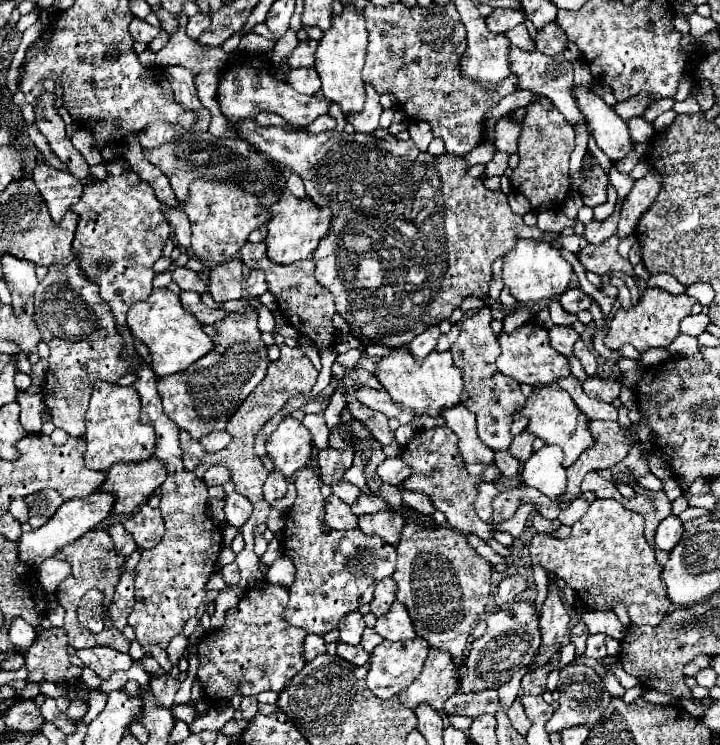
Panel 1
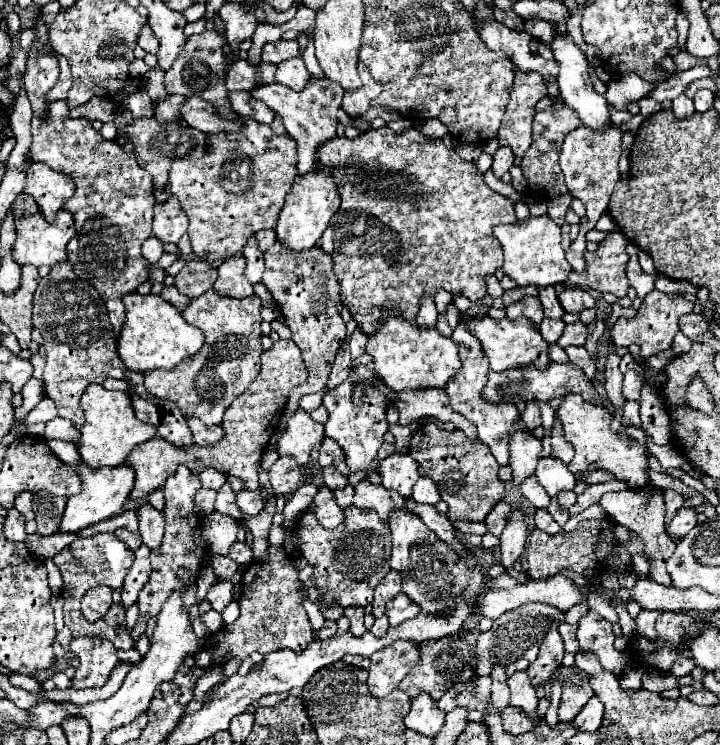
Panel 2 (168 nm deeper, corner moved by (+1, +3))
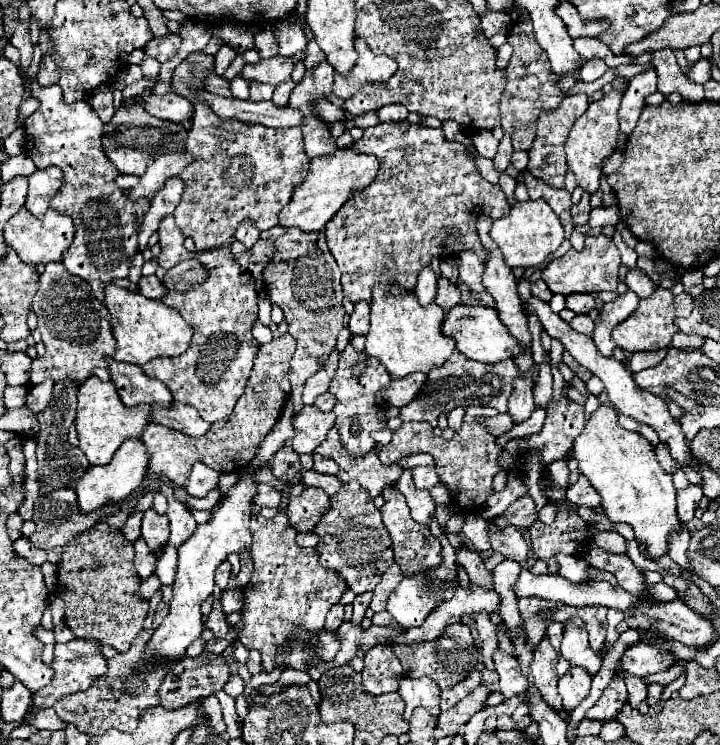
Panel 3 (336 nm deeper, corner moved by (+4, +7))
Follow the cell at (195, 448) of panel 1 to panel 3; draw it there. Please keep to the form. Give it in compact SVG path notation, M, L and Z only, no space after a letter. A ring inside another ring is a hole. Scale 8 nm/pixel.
M109 359L109 373L121 401L127 407L137 407L137 405L165 407L173 403L173 395L169 393L167 385L163 385L161 381L149 379L143 373L143 369L137 365L117 363L115 359Z

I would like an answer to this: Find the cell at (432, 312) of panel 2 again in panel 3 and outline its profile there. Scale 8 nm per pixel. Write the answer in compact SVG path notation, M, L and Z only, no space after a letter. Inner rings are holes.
M425 267L421 273L419 273L419 281L417 281L417 287L415 287L415 295L419 299L419 303L425 307L429 303L433 303L435 299L435 289L437 289L437 279L435 279L435 273L431 267Z

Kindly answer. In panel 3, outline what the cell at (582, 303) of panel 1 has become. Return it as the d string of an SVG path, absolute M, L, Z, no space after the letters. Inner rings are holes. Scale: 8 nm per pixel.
M573 293L573 295L565 297L565 301L567 301L565 307L575 313L589 313L595 305L593 295L589 295L589 293Z

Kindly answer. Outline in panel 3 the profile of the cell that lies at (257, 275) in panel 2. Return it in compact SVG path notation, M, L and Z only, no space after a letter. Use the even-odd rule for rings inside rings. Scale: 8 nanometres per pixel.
M243 221L241 227L235 231L235 239L243 243L245 249L251 249L259 241L259 229L253 225L253 221Z

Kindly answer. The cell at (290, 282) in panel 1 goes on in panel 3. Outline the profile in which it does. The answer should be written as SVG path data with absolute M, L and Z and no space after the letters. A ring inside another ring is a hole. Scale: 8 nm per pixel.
M287 229L285 235L275 239L273 261L263 271L263 281L271 303L277 303L289 323L289 333L297 341L297 349L291 359L291 397L295 413L301 411L303 385L327 363L337 333L347 325L347 313L341 305L343 291L339 281L337 263L327 249L323 233L303 233L301 229Z

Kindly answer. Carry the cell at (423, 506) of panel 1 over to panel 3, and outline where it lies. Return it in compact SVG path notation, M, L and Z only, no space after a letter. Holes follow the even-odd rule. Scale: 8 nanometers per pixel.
M415 467L413 479L415 479L417 489L427 489L427 491L431 491L439 483L437 471L433 467Z

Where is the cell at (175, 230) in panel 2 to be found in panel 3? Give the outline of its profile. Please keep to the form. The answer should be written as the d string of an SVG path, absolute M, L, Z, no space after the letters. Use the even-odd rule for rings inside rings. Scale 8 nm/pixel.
M165 215L161 219L161 225L159 225L159 245L161 245L161 253L157 257L159 265L169 269L173 265L177 265L179 261L185 261L185 259L197 259L201 265L205 265L209 269L209 279L197 287L197 289L191 289L191 291L185 291L185 293L179 293L179 291L169 291L167 297L163 297L163 303L173 307L175 311L181 313L181 317L193 327L195 335L191 339L191 345L189 349L179 355L179 357L157 357L153 361L149 361L143 371L149 379L159 379L163 381L169 391L173 393L173 399L179 401L179 403L187 403L187 405L193 405L199 415L207 421L207 423L215 423L219 419L225 419L231 415L237 399L241 397L243 389L245 389L245 383L249 379L249 373L253 369L253 361L257 357L257 349L259 349L259 343L255 341L251 329L253 325L257 323L257 291L255 291L255 285L253 281L249 283L241 283L239 279L239 265L235 263L233 259L233 253L229 251L229 247L219 247L215 251L203 251L203 253L191 253L183 247L183 233L179 231L179 227L175 225L175 217L173 215Z

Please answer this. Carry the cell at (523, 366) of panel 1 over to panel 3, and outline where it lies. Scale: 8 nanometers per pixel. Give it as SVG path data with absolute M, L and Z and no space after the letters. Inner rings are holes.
M455 305L443 319L443 327L441 327L443 335L453 337L457 341L457 349L479 363L497 363L509 357L517 357L517 353L521 353L521 345L517 345L517 341L513 341L513 335L509 333L509 329L505 329L505 325L501 325L501 319L497 317L497 311L491 307L469 307L469 305Z

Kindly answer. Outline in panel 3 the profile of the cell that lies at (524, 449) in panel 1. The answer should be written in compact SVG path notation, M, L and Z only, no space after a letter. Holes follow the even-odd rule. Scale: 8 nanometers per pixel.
M539 365L539 379L533 387L533 397L537 407L547 407L551 401L551 387L553 387L553 377L551 377L551 367L549 365Z

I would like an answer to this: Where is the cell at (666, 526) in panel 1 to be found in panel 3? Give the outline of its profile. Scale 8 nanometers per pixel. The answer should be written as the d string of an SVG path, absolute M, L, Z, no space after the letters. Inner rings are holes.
M689 485L685 491L677 495L677 513L681 523L689 523L693 519L693 513L699 507L701 497L703 497L703 491L699 485Z

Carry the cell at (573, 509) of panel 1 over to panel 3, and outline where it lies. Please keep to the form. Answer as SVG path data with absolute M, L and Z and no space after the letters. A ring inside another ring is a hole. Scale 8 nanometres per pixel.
M581 475L577 483L573 483L567 489L567 501L575 503L575 505L587 505L587 507L595 507L601 503L601 497L597 497L597 491L589 485L589 481Z

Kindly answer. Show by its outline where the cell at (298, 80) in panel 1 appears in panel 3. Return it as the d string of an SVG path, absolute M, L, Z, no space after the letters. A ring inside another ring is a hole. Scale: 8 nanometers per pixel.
M277 55L277 57L271 57L271 59L261 59L255 65L247 63L243 67L241 75L245 79L255 79L255 81L269 83L269 85L277 87L279 83L283 83L291 77L291 71L293 71L293 59Z

